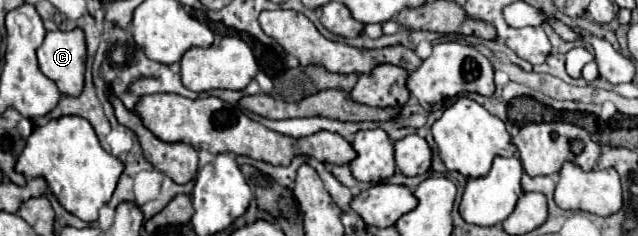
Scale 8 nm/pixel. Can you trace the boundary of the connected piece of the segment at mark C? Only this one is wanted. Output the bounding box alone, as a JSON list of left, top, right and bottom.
[37,28,85,96]

